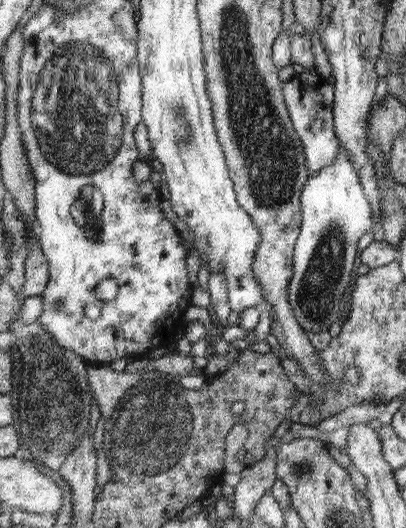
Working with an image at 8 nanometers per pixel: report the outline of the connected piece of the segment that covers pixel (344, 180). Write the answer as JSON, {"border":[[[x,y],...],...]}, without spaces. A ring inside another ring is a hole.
{"border":[[[340,146],[335,162],[313,173],[301,190],[301,233],[293,250],[293,278],[288,286],[288,300],[294,318],[302,328],[313,333],[328,332],[340,319],[340,301],[346,293],[348,281],[356,267],[358,241],[372,225],[372,206],[369,196],[362,185],[362,175],[358,175],[356,165],[350,161],[350,154]]]}

